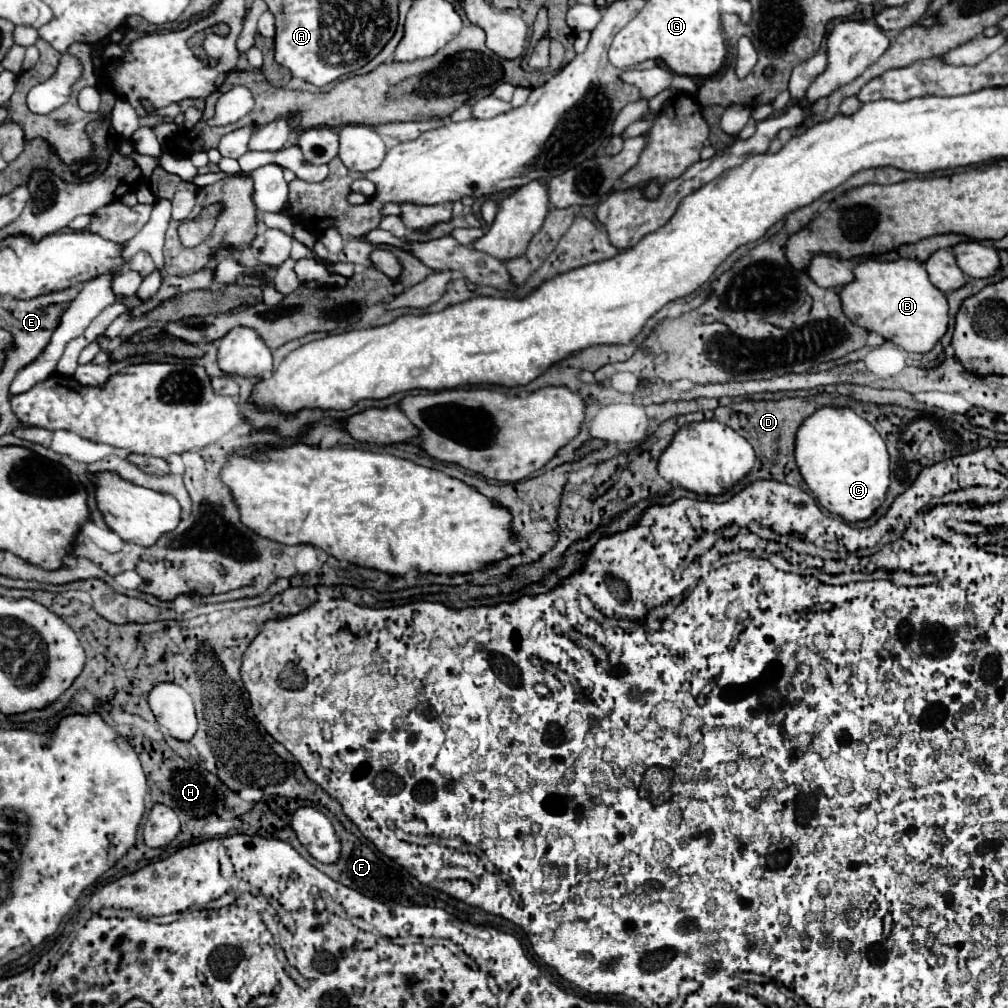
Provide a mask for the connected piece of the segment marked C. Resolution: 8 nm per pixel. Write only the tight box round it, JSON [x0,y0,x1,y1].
[796,407,890,523]

